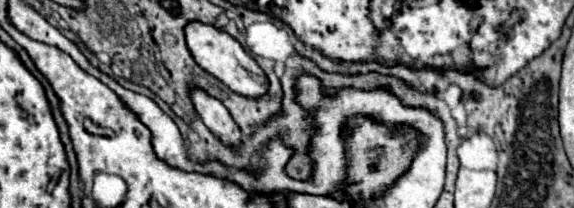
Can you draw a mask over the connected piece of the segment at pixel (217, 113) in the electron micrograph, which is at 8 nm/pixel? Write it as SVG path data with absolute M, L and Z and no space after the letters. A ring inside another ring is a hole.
M192 88L190 90L190 98L192 104L198 112L198 116L202 118L202 122L224 142L224 144L238 144L242 138L240 128L236 126L236 122L230 118L230 112L224 108L224 104L220 100L216 100L214 96L206 94L200 88Z

